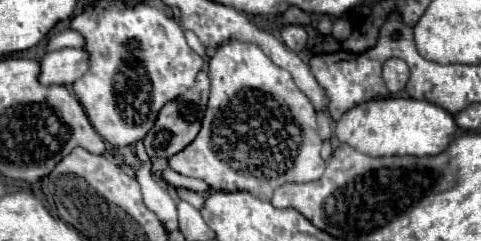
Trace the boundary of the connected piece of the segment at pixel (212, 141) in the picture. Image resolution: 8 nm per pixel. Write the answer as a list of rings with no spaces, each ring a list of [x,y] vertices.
[[[242,41],[220,45],[208,75],[212,89],[204,125],[184,151],[168,159],[170,169],[202,179],[216,191],[248,191],[266,201],[284,183],[308,183],[324,173],[312,103],[294,85],[292,75],[274,65],[260,47]]]

